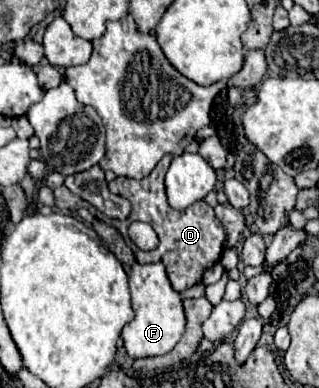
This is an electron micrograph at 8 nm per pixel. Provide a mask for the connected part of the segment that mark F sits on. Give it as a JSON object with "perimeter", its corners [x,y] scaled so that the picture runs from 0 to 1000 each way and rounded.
{"perimeter":[[[426,675],[408,691],[401,732],[408,732],[420,820],[382,851],[382,876],[389,876],[395,907],[414,923],[527,912],[564,881],[564,871],[583,851],[583,814],[577,814],[577,794],[571,794],[571,768],[533,737],[514,680],[508,675],[495,675],[495,680],[433,680]]]}

